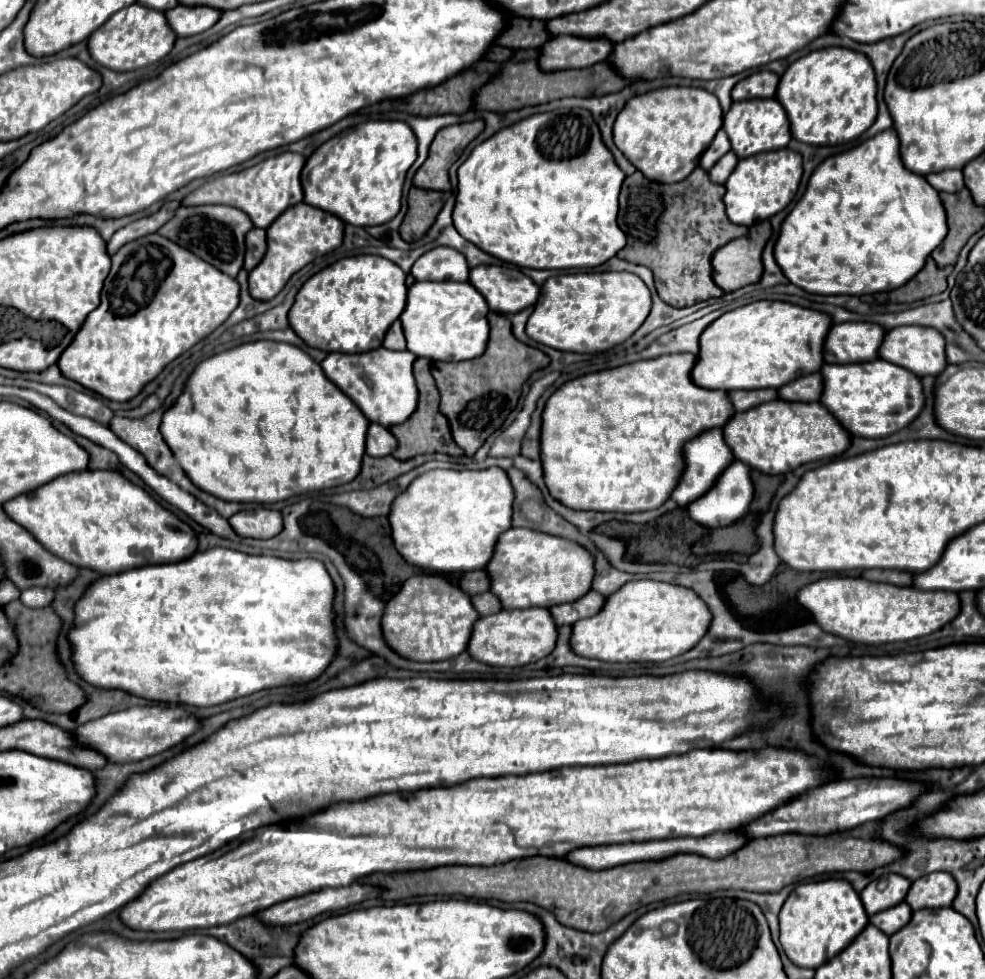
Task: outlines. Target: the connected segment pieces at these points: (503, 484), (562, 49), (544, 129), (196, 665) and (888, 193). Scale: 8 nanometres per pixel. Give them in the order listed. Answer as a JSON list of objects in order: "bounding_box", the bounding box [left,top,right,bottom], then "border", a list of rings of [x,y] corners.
[{"bounding_box":[390,468,514,572],"border":[[[502,468],[486,470],[430,470],[394,500],[390,512],[390,526],[396,550],[406,562],[430,572],[470,572],[482,570],[494,556],[498,536],[512,526],[512,502],[514,488],[508,474]]]},{"bounding_box":[538,36,612,72],"border":[[[556,36],[540,48],[538,64],[544,72],[590,68],[598,62],[604,62],[610,52],[612,52],[612,44],[608,40]]]},{"bounding_box":[454,108,626,268],"border":[[[558,108],[532,114],[478,144],[458,168],[454,228],[486,254],[522,268],[596,268],[626,246],[626,236],[616,222],[618,194],[624,178],[588,110]]]},{"bounding_box":[68,548,338,708],"border":[[[212,548],[206,552],[196,552],[194,556],[174,562],[174,564],[162,564],[162,566],[142,566],[132,568],[122,574],[104,576],[98,582],[94,582],[86,594],[76,602],[76,618],[74,626],[68,634],[72,648],[74,648],[74,664],[78,674],[90,682],[96,688],[112,688],[112,690],[124,690],[134,696],[154,700],[154,702],[168,702],[168,704],[188,704],[196,708],[208,708],[214,704],[222,704],[234,698],[250,696],[260,690],[278,688],[278,686],[298,686],[308,684],[316,680],[334,660],[338,652],[338,638],[334,630],[334,582],[330,574],[326,572],[324,564],[316,558],[304,558],[304,560],[284,560],[276,556],[250,556],[238,550],[230,548]]]},{"bounding_box":[774,128,946,296],"border":[[[888,128],[848,152],[828,156],[814,170],[804,196],[782,222],[774,256],[784,276],[806,292],[862,296],[904,286],[920,272],[930,252],[944,240],[946,232],[946,212],[938,192],[924,176],[904,168],[896,130]]]}]

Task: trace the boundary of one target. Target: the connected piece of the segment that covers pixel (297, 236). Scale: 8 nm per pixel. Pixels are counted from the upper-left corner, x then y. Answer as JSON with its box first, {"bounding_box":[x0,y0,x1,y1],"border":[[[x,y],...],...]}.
{"bounding_box":[248,202,344,302],"border":[[[300,202],[294,208],[282,212],[282,216],[278,216],[278,220],[274,220],[274,224],[266,232],[268,232],[268,252],[262,258],[262,262],[250,272],[248,278],[250,294],[262,302],[272,300],[286,286],[292,274],[302,270],[314,258],[338,248],[342,244],[344,224],[340,218],[322,212],[320,208]]]}

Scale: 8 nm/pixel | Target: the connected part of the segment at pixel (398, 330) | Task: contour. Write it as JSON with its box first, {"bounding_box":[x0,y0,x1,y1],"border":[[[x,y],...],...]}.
{"bounding_box":[384,320,406,350],"border":[[[396,320],[390,330],[386,332],[386,338],[384,338],[384,348],[390,348],[390,350],[406,350],[406,338],[402,334],[402,324]]]}

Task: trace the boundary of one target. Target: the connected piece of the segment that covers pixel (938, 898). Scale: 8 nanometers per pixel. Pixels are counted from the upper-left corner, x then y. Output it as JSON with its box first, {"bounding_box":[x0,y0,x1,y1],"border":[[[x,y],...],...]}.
{"bounding_box":[904,872,958,912],"border":[[[932,872],[912,882],[904,902],[916,912],[924,908],[946,908],[950,900],[954,900],[954,892],[958,886],[946,872]]]}

